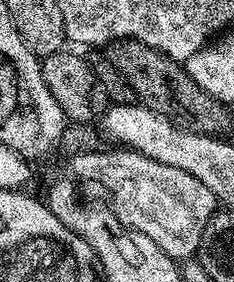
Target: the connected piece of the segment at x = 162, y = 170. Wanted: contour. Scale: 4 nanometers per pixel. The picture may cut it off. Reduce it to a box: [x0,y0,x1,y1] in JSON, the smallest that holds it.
[71,149,218,260]

